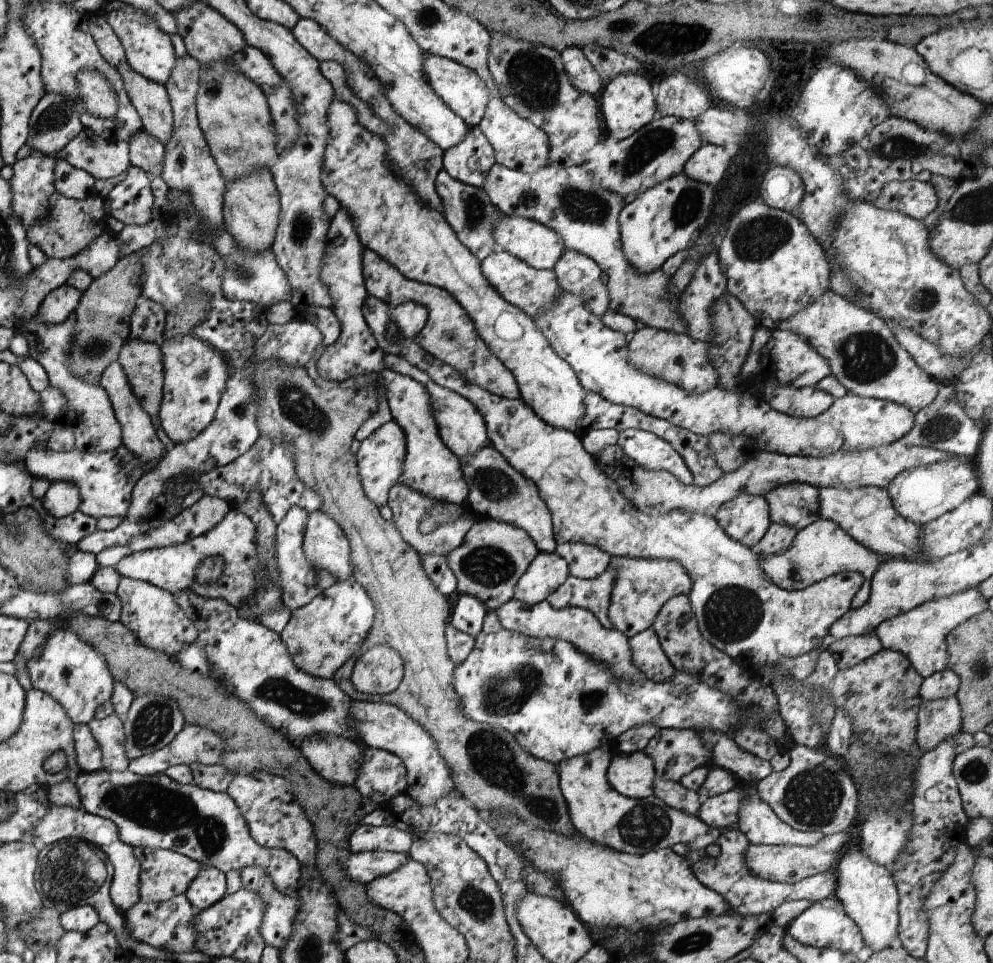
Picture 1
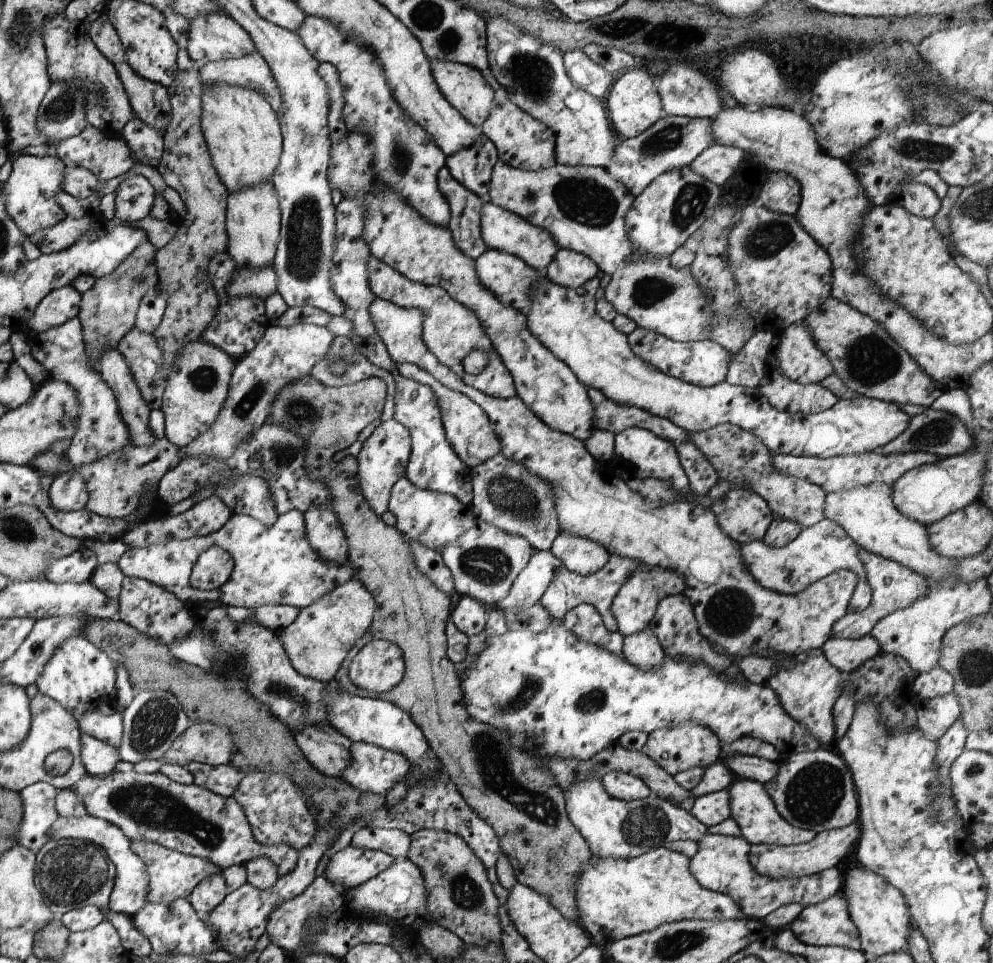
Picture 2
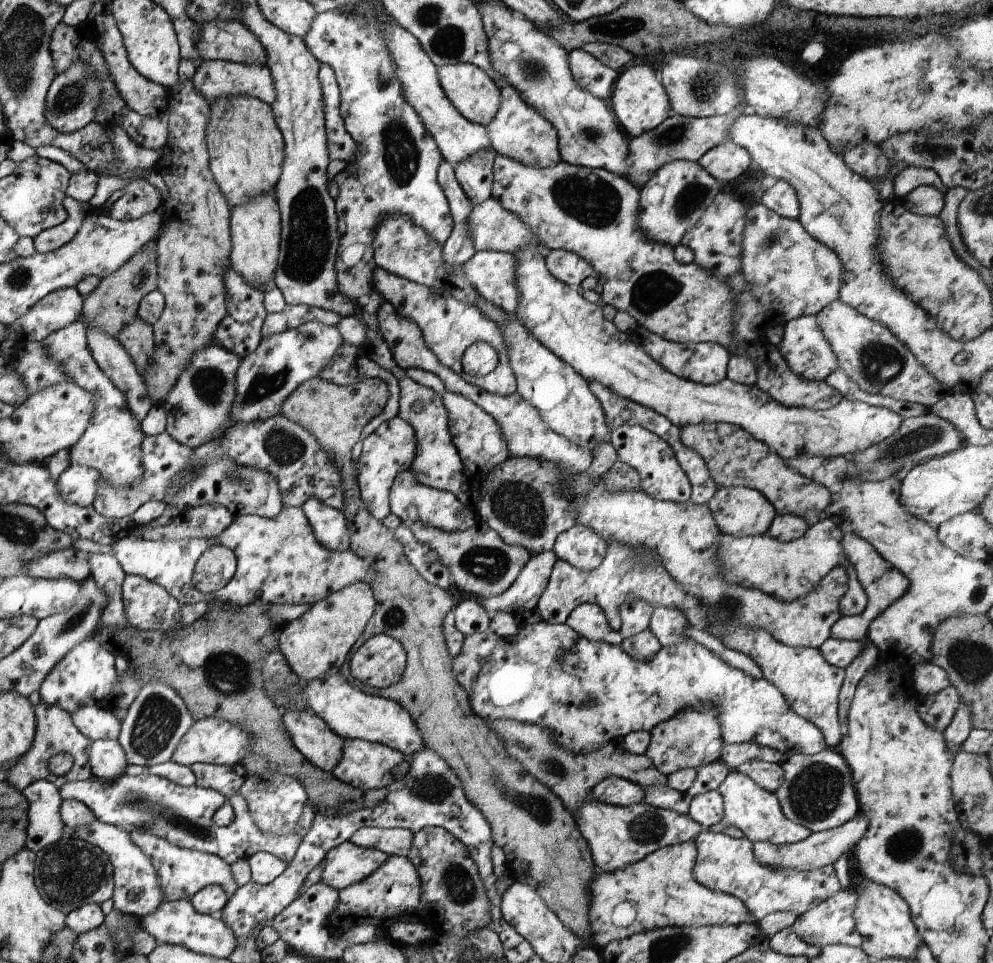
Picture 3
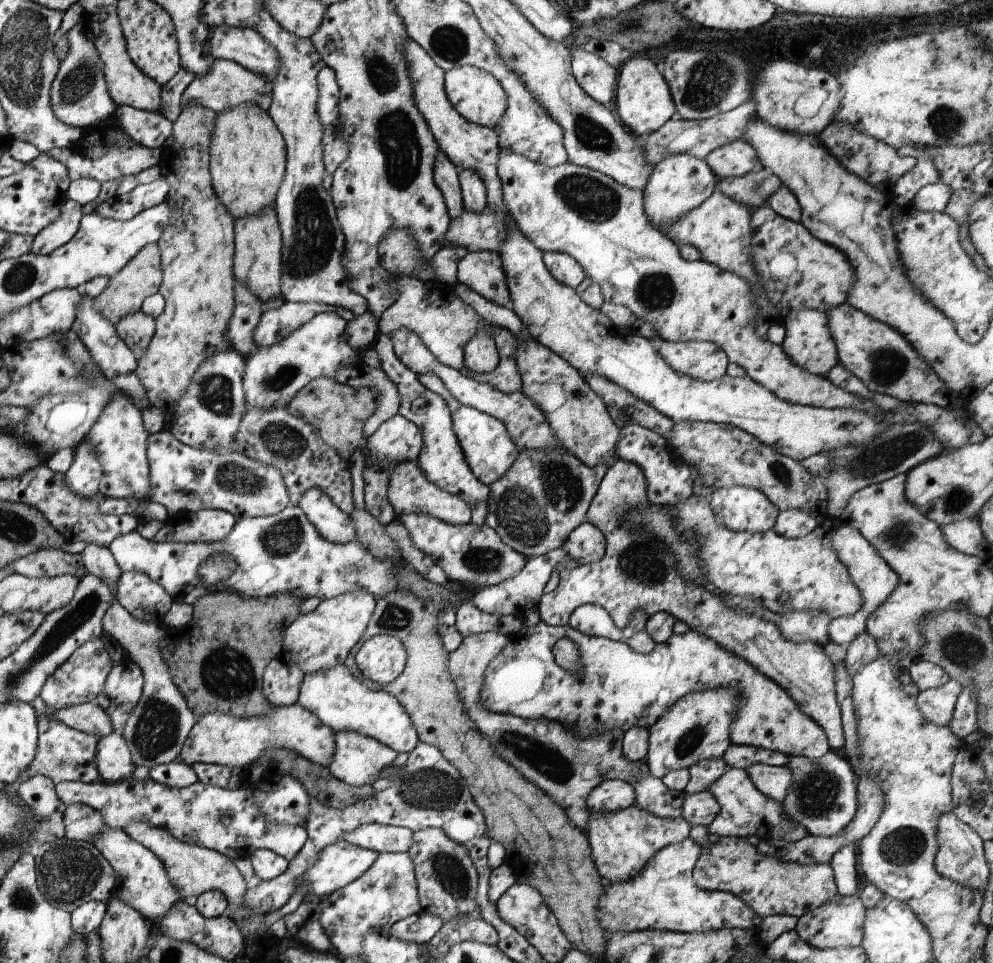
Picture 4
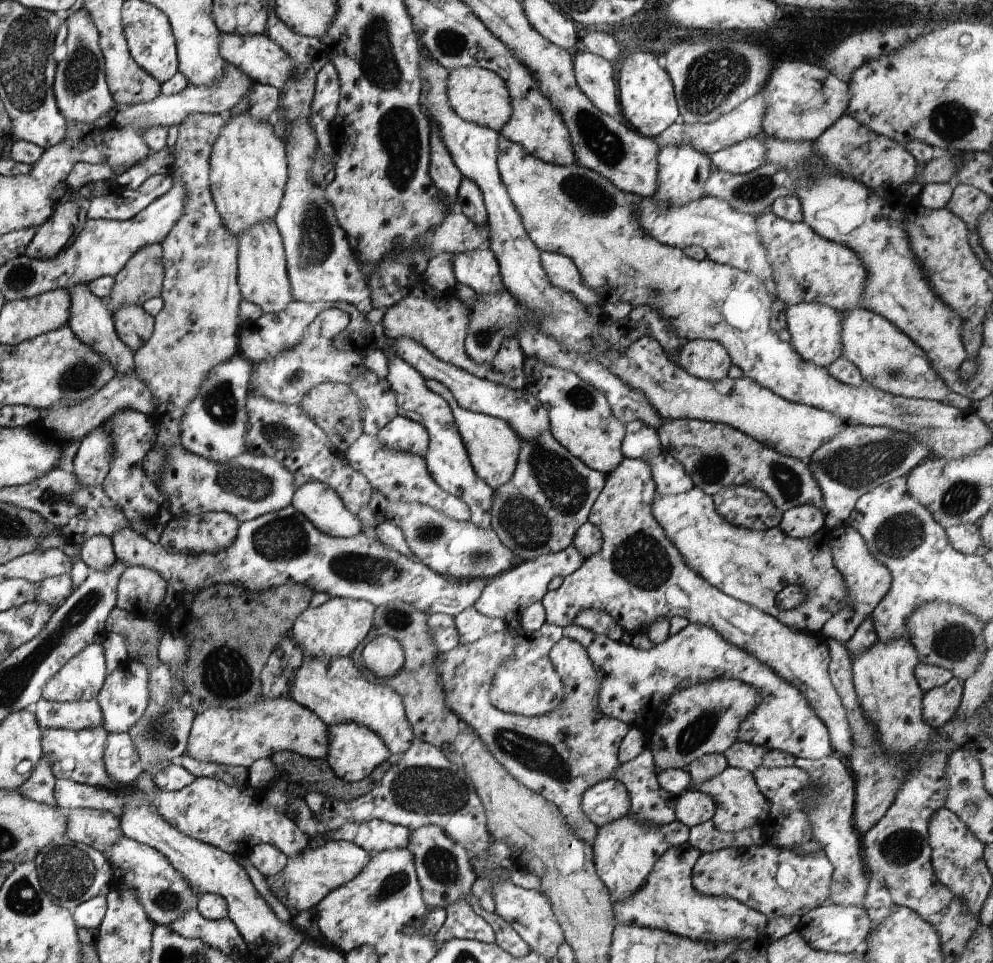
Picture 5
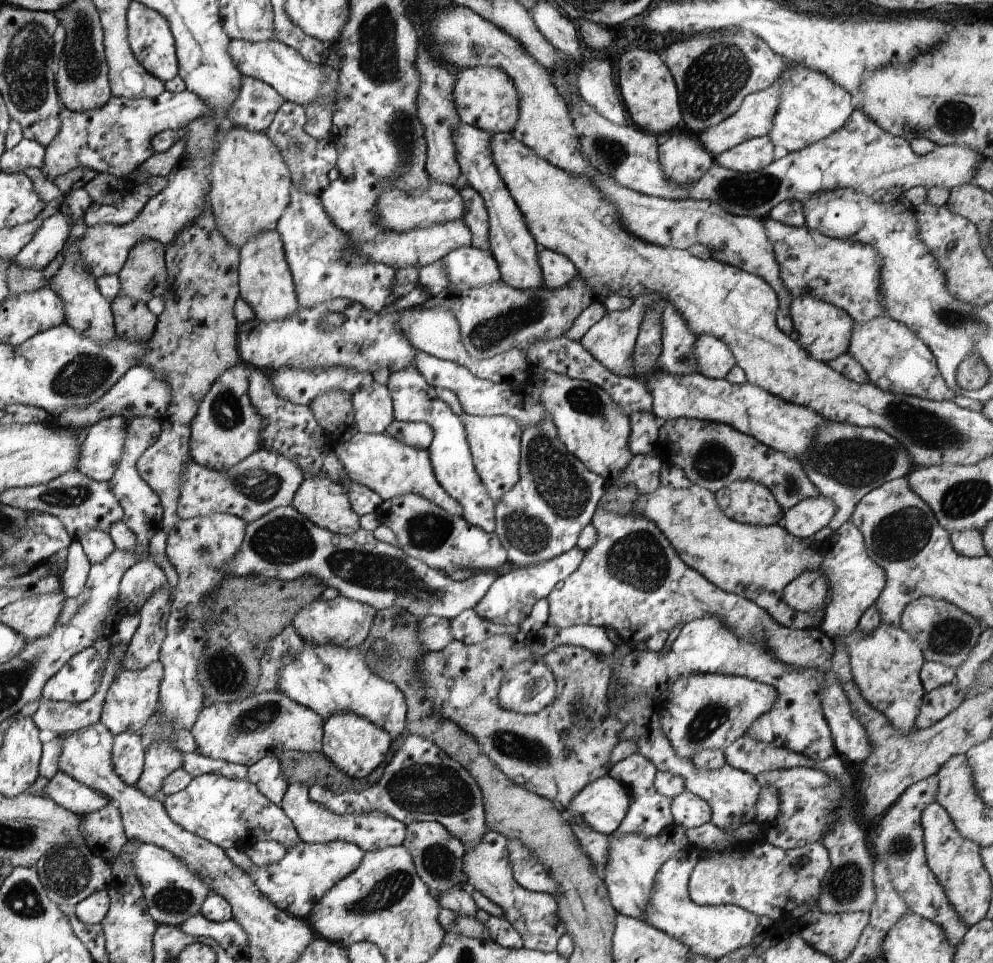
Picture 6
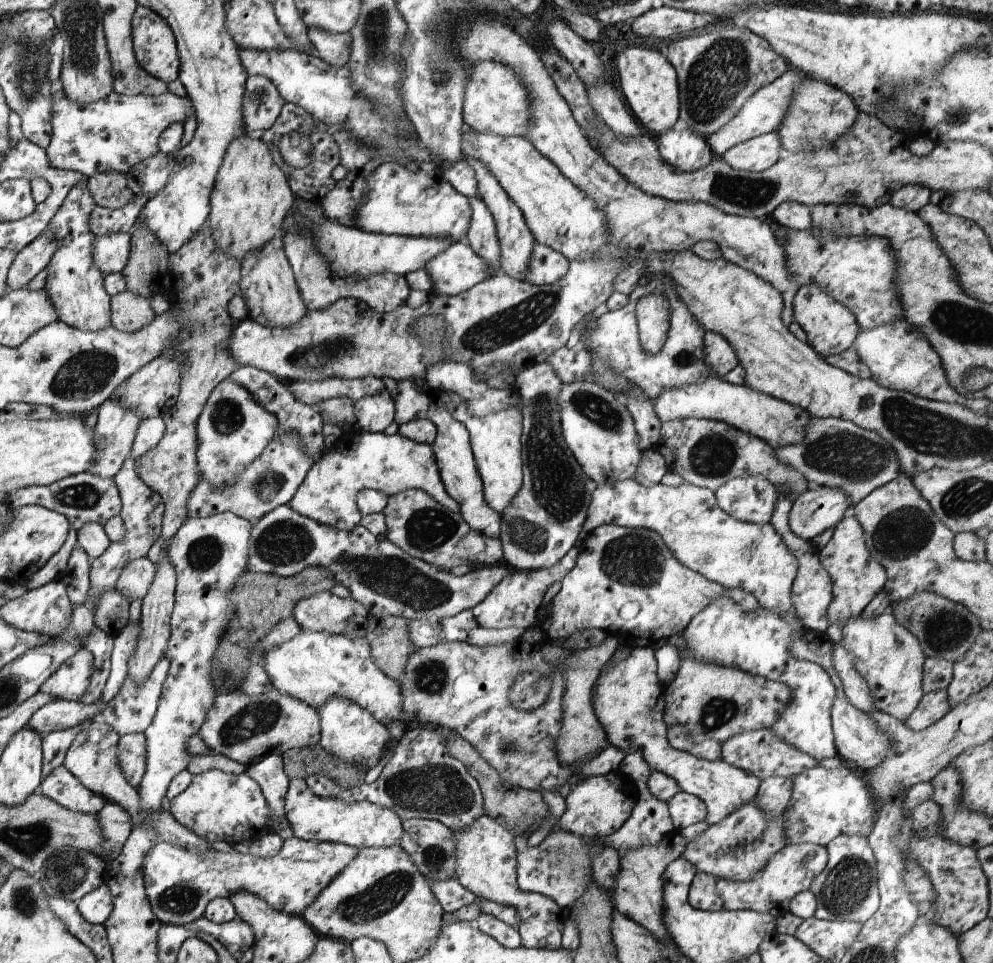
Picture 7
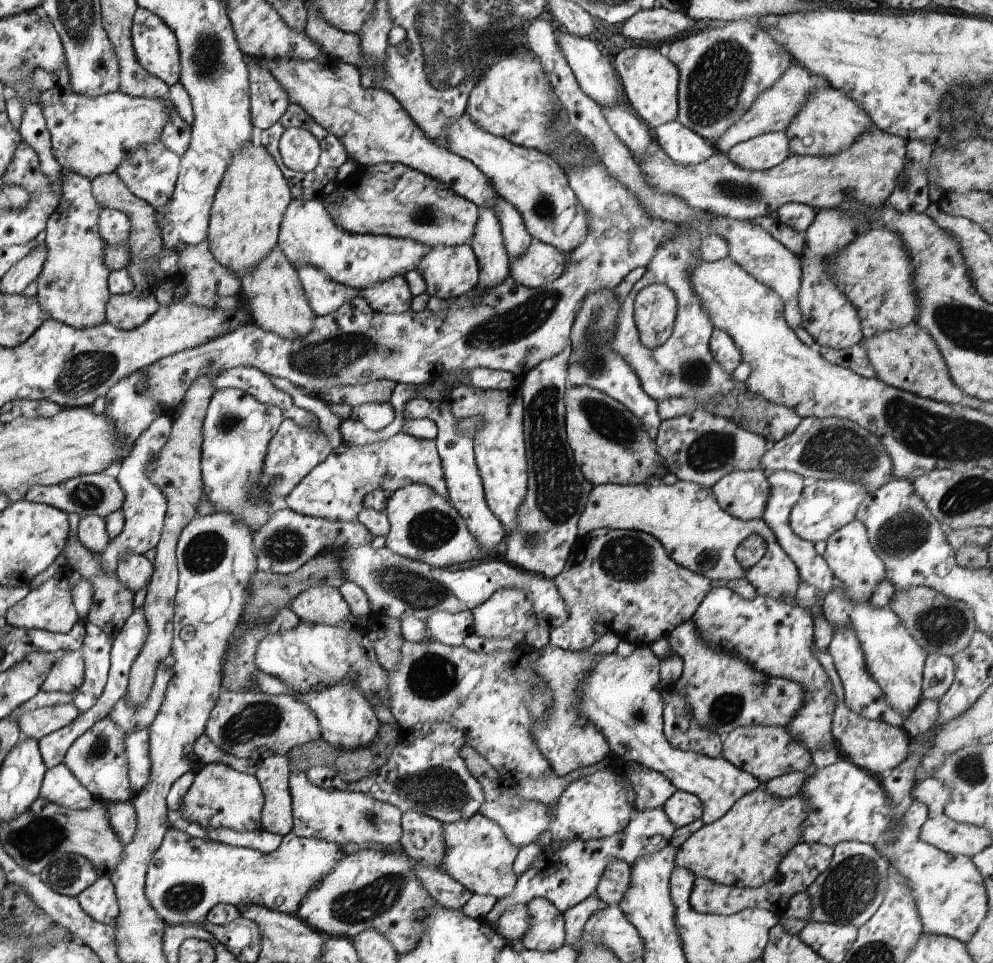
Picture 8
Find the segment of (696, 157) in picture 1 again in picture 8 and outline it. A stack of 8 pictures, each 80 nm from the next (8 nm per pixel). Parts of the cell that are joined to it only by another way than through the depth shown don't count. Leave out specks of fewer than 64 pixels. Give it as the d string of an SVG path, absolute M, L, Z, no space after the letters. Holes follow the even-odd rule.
M772 131L734 145L727 155L740 168L765 171L788 158L789 138L784 131Z

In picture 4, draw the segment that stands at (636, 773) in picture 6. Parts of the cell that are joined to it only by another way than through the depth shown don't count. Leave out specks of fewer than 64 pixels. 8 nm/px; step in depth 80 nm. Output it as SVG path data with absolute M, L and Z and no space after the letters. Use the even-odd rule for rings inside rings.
M646 777L630 783L635 790L635 802L641 809L666 818L680 817L686 794L669 789L661 778Z

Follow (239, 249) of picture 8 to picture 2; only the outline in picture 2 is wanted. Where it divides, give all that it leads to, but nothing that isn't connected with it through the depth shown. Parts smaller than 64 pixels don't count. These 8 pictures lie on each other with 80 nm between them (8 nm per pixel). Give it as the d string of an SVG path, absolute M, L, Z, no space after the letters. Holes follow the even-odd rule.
M220 81L204 85L201 128L218 176L230 193L270 180L282 154L283 136L275 110L262 93Z

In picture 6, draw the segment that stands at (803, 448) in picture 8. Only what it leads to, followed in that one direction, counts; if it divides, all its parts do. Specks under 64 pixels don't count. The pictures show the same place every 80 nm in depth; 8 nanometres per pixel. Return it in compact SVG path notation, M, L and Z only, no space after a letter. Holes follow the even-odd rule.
M828 420L819 427L808 450L801 454L798 460L806 467L808 478L815 484L820 494L831 500L836 507L833 519L828 523L828 528L833 531L840 528L848 519L852 519L856 505L871 490L882 486L886 481L906 477L915 468L909 452L904 450L900 442L887 432L850 423L828 422Z

